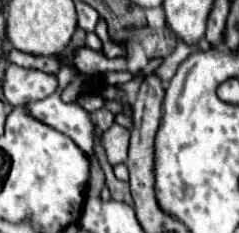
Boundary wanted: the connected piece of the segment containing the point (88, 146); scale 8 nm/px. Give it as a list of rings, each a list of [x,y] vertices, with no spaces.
[[[60,90],[52,96],[26,104],[28,112],[38,118],[40,122],[46,122],[54,130],[70,136],[88,156],[92,156],[94,148],[94,124],[90,118],[90,112],[84,110],[76,102],[62,102]]]

